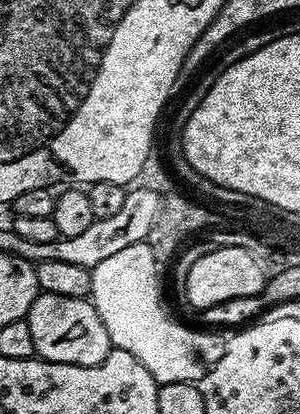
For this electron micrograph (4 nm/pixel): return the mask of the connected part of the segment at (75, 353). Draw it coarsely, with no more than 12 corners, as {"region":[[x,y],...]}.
{"region":[[40,291],[25,319],[36,357],[97,366],[109,330],[90,299]]}

